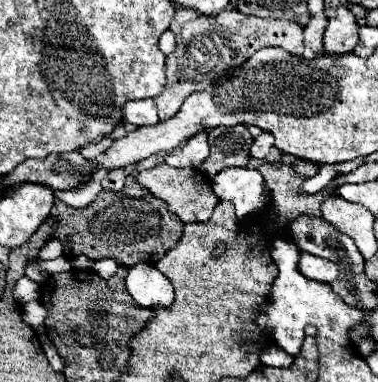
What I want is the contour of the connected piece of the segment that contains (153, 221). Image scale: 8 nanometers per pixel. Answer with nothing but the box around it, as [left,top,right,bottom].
[51,175,183,267]

